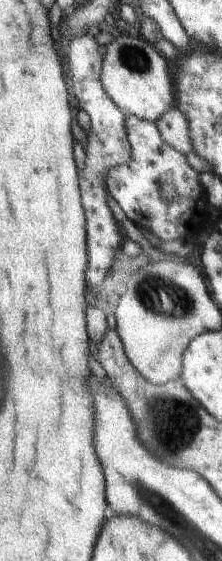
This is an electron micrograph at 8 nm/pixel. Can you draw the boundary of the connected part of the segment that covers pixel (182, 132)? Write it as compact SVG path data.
M177 106L168 110L163 118L156 122L164 139L183 154L196 152L196 145L192 139L192 124L187 115Z

